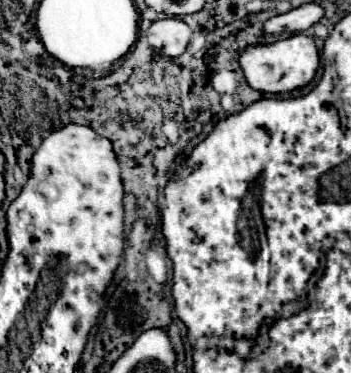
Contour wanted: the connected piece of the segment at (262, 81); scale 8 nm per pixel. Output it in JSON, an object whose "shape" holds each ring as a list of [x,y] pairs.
{"shape":[[[295,33],[273,45],[249,45],[241,53],[241,69],[247,83],[263,93],[289,93],[313,81],[319,67],[319,53],[311,37]]]}

